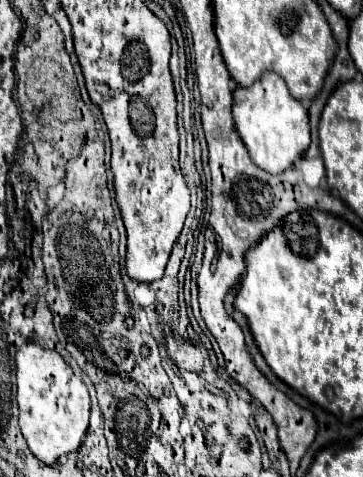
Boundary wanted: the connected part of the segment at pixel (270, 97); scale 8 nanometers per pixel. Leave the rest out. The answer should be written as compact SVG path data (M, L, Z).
M274 71L262 73L262 77L250 87L236 87L232 117L254 165L272 175L292 167L310 145L308 111L298 99L290 95L282 77L278 77Z

